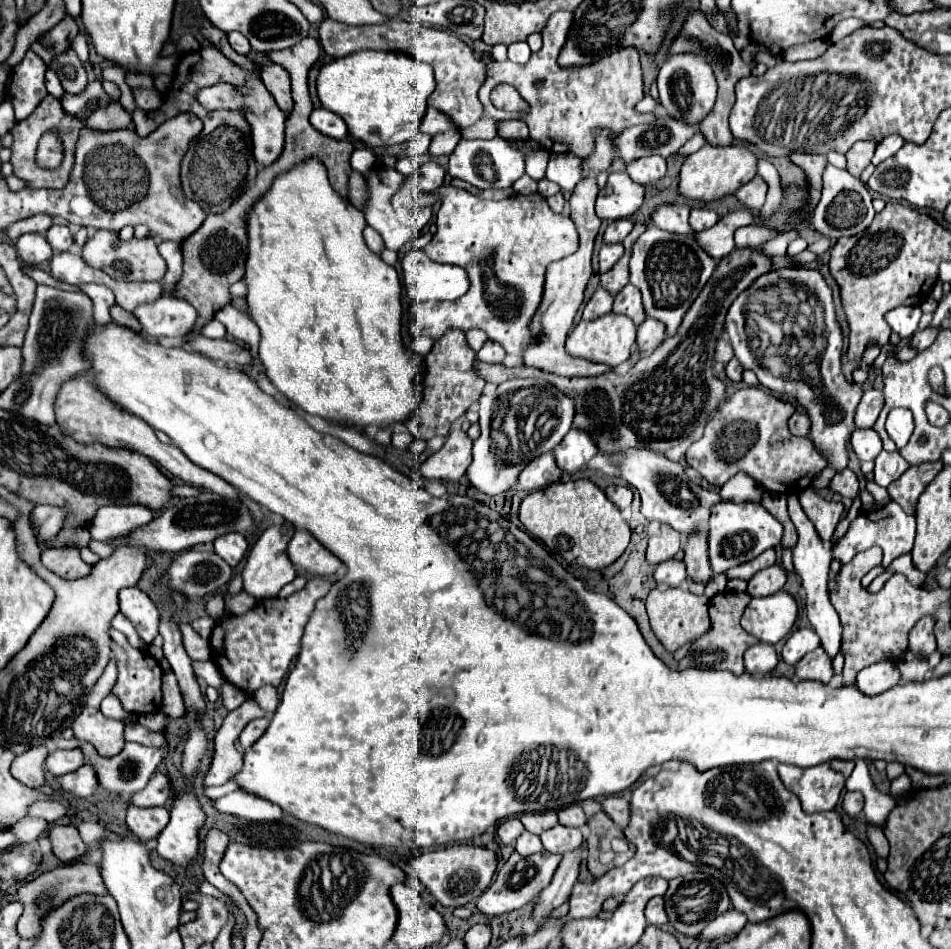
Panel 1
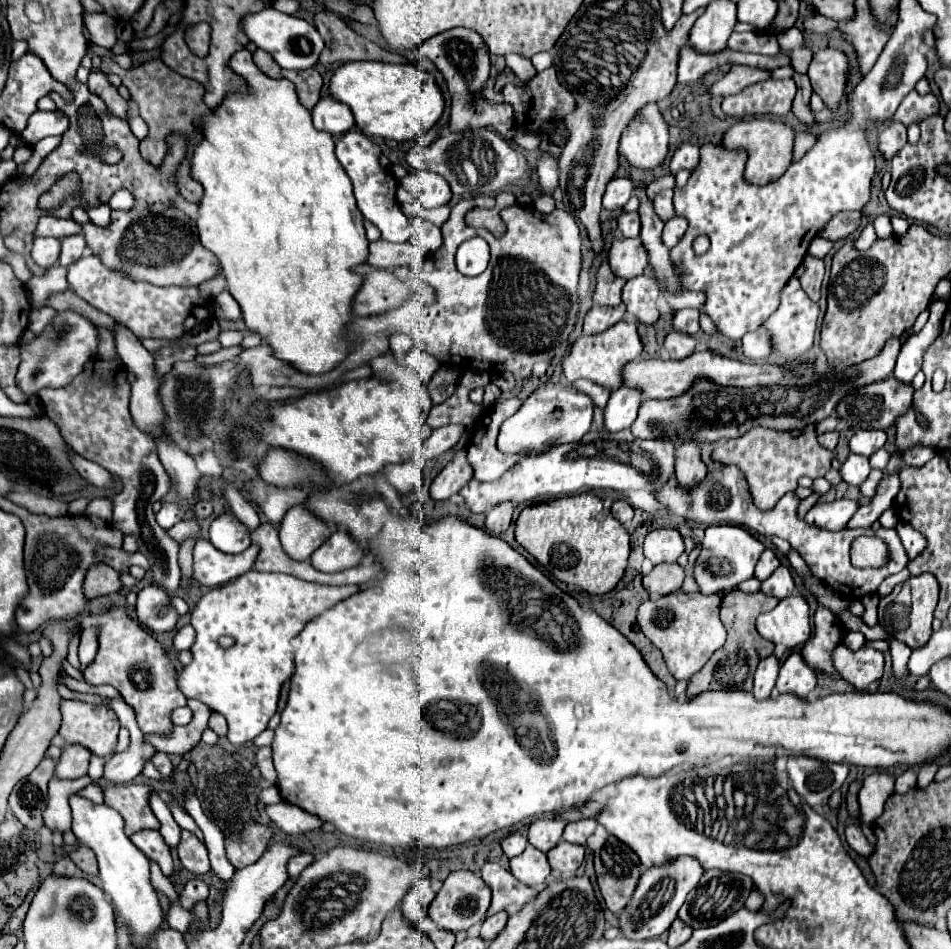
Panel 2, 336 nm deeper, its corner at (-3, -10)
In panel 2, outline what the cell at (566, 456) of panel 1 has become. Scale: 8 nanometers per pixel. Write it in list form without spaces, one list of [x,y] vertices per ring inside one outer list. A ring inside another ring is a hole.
[[[634,388],[614,390],[604,408],[604,430],[620,432],[624,428],[630,428],[632,420],[636,420],[640,402],[642,402],[642,394]]]

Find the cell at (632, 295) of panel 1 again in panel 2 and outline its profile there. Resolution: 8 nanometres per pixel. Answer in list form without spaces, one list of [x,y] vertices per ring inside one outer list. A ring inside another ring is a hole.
[[[648,274],[628,280],[622,290],[622,302],[626,306],[628,316],[648,326],[656,324],[660,318],[660,312],[656,306],[658,296],[660,296],[660,288],[656,286],[656,280]]]

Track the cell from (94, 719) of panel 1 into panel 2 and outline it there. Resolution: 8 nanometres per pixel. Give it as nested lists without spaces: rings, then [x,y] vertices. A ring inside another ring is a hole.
[[[80,700],[62,702],[60,736],[68,744],[82,744],[92,754],[110,758],[118,744],[120,722],[114,710]]]

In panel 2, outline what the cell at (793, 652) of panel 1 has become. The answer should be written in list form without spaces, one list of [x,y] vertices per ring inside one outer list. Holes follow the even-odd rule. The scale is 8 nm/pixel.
[[[792,652],[788,660],[780,668],[780,676],[776,682],[778,692],[792,692],[800,698],[806,698],[816,686],[816,672],[804,662],[800,652]]]

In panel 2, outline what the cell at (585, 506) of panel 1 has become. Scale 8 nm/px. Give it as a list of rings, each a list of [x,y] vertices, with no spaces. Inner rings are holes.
[[[592,492],[554,498],[520,512],[516,520],[516,540],[556,580],[578,586],[590,594],[606,594],[624,576],[630,554],[630,536],[620,522],[632,520],[634,510],[626,500],[616,500],[612,504],[612,514]]]

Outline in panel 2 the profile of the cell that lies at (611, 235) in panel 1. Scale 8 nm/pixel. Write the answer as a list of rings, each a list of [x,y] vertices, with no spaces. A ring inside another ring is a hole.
[[[624,212],[618,218],[618,230],[624,238],[636,238],[640,234],[640,218],[638,212]]]

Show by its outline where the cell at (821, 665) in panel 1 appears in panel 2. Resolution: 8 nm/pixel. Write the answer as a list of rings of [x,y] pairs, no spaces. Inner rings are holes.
[[[840,642],[840,646],[836,646],[832,652],[832,664],[848,684],[852,684],[856,690],[866,690],[870,682],[882,676],[884,654],[874,648],[852,652]]]

